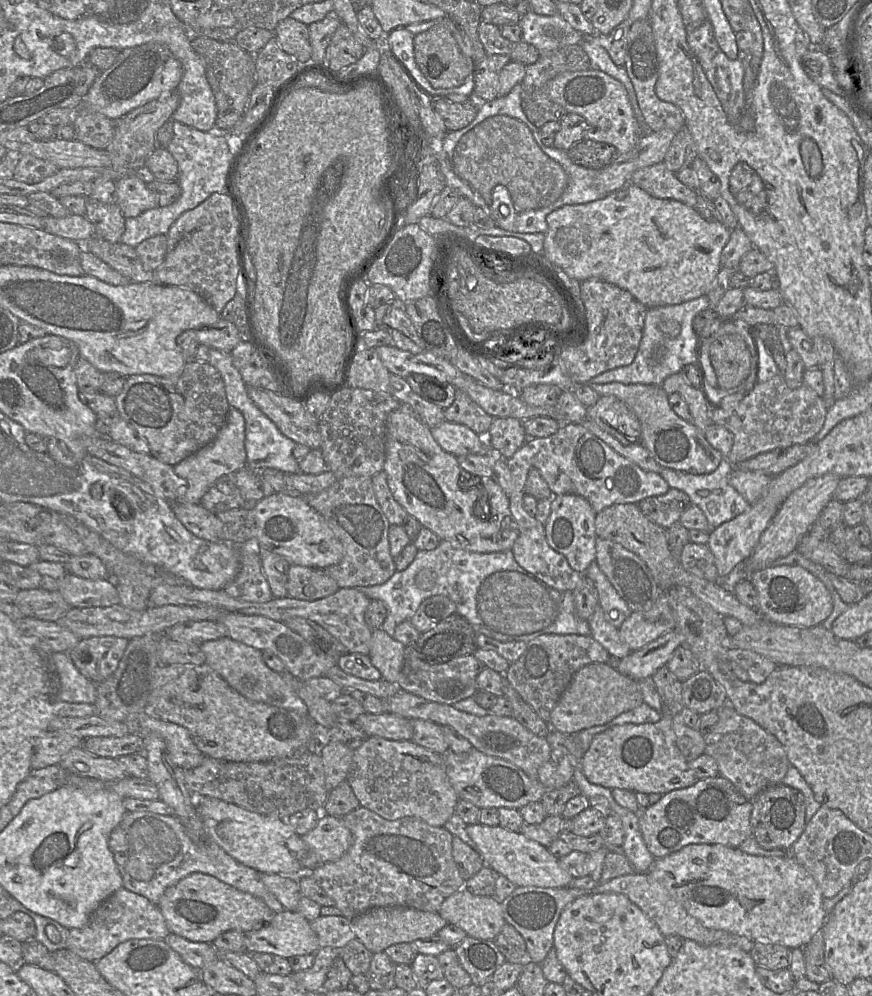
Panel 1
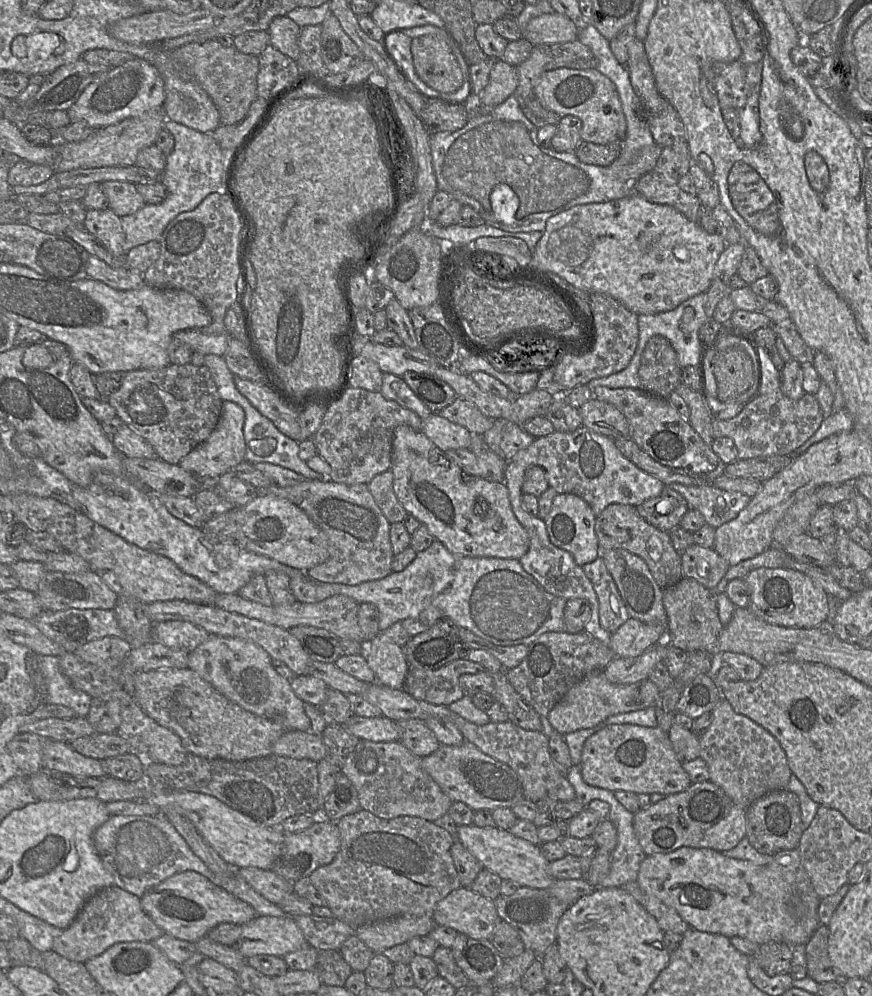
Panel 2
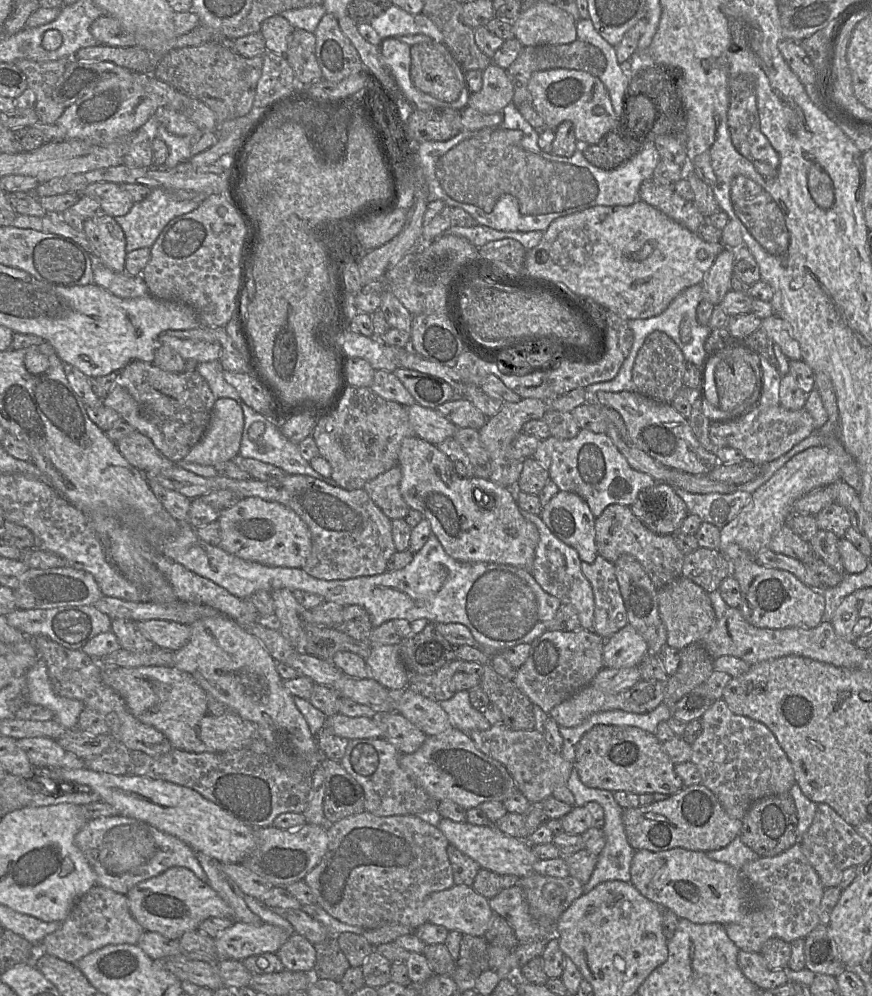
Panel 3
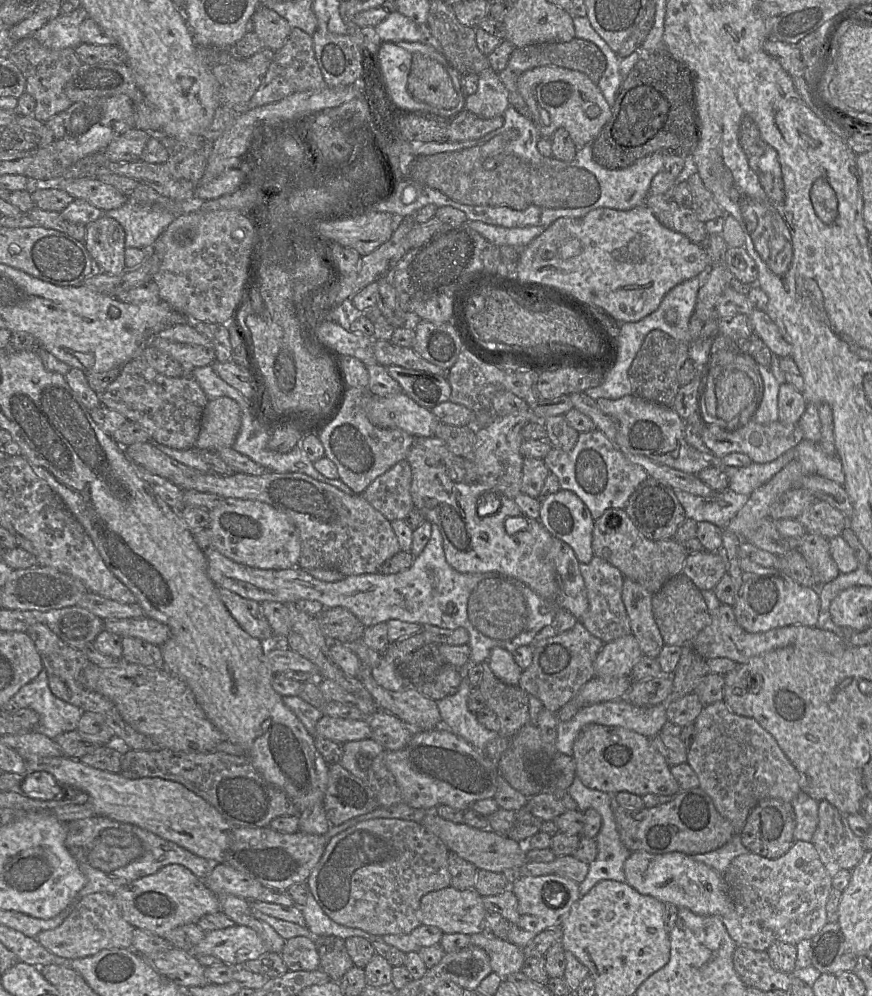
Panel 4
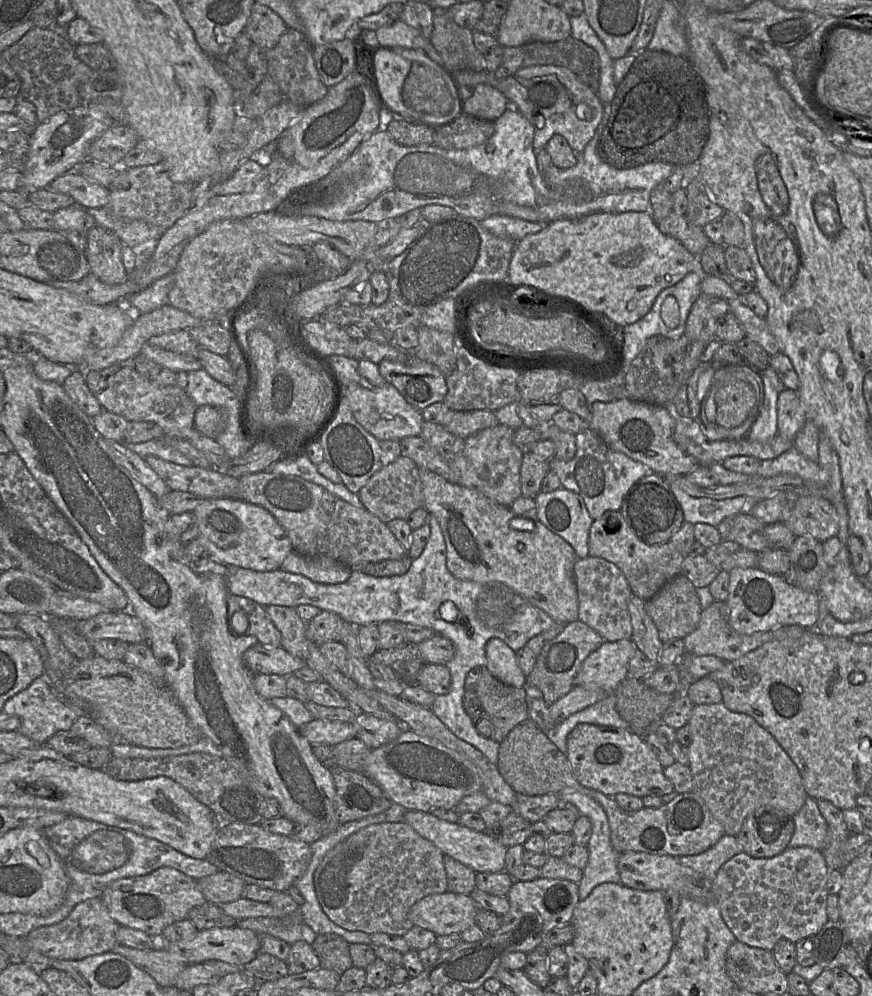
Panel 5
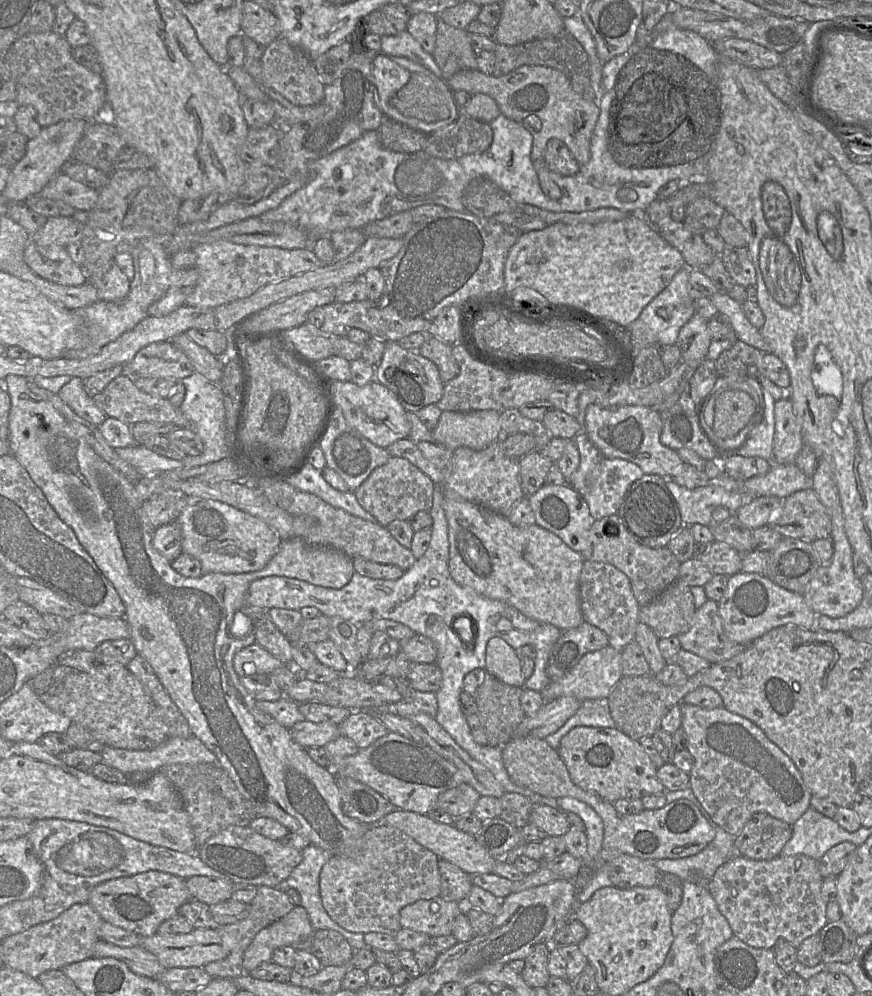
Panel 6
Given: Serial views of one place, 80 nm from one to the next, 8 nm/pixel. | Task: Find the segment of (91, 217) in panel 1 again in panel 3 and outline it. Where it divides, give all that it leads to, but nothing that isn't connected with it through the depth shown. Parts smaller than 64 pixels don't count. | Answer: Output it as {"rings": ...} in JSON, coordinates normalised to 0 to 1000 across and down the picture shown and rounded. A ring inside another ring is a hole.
{"rings":[[[116,214],[97,221],[96,233],[104,244],[106,260],[131,273],[143,273],[144,239],[130,218]]]}

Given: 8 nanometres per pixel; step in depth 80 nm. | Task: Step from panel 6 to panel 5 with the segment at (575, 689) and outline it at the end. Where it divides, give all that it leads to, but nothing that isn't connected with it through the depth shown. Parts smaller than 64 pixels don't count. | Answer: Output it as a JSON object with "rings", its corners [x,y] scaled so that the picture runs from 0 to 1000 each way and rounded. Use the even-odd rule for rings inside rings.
{"rings":[[[725,642],[694,644],[670,663],[659,681],[659,689],[703,696],[720,680],[721,665],[729,652]]]}

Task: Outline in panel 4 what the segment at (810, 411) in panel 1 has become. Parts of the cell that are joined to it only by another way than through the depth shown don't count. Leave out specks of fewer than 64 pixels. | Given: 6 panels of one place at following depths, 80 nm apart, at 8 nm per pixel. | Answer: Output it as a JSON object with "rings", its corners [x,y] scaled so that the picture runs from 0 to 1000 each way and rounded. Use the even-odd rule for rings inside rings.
{"rings":[[[862,421],[854,428],[842,433],[833,433],[820,427],[807,428],[805,442],[820,459],[828,460],[837,455],[856,456],[865,465],[885,464],[922,441],[921,433],[913,426],[898,426],[889,423],[870,426]]]}

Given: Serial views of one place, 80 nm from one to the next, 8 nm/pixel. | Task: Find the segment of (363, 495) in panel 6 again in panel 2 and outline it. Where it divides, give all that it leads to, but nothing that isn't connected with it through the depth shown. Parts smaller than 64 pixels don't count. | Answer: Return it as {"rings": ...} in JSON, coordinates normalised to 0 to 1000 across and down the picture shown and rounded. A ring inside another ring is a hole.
{"rings":[[[446,471],[429,478],[422,484],[422,491],[431,506],[447,526],[462,524],[467,514],[451,492],[451,475]]]}

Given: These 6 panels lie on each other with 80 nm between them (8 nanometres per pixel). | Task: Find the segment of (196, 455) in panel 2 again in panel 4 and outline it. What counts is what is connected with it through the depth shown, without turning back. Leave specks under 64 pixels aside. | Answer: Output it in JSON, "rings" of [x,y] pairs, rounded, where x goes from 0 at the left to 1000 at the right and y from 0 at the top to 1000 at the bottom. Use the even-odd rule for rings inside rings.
{"rings":[[[263,399],[241,402],[235,409],[224,450],[250,453],[267,448],[276,430],[276,410]]]}

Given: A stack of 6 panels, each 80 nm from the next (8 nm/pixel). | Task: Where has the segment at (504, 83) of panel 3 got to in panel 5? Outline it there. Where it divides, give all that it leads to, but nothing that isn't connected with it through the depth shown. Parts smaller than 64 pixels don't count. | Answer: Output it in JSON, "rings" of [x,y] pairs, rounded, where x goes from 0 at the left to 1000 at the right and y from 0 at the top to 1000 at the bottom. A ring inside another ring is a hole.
{"rings":[[[548,84],[530,107],[532,114],[568,121],[584,108],[584,101],[571,89],[560,84]]]}

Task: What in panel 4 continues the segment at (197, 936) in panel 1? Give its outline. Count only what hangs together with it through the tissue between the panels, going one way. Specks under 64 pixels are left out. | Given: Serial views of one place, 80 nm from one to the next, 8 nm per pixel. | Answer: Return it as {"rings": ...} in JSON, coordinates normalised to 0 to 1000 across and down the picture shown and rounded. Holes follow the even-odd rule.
{"rings":[[[195,867],[180,877],[139,891],[130,898],[141,922],[155,933],[189,942],[198,933],[225,926],[237,918],[253,915],[251,902],[209,868]]]}

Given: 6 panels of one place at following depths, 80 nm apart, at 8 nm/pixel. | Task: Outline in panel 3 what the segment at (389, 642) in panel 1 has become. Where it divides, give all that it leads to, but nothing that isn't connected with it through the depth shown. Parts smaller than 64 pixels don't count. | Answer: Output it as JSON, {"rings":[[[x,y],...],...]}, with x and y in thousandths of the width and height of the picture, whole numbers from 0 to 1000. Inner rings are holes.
{"rings":[[[437,648],[425,650],[420,662],[424,681],[446,693],[463,693],[468,688],[468,677],[463,671],[456,648]]]}

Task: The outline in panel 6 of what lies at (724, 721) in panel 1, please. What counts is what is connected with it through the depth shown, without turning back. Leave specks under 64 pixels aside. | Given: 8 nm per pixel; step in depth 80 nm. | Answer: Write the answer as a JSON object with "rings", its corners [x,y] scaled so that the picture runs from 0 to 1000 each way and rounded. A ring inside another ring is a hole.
{"rings":[[[783,704],[780,707],[782,716],[781,731],[784,733],[788,739],[787,752],[796,762],[795,770],[790,776],[791,790],[794,791],[794,794],[802,806],[805,808],[805,810],[808,812],[808,814],[812,816],[821,828],[827,830],[834,836],[841,839],[845,839],[865,817],[869,815],[877,815],[888,821],[897,823],[908,829],[929,810],[931,797],[927,790],[923,788],[917,774],[914,772],[907,761],[901,758],[889,746],[886,746],[866,726],[852,719],[835,714],[831,710],[811,712],[797,708],[791,708],[784,706]]]}

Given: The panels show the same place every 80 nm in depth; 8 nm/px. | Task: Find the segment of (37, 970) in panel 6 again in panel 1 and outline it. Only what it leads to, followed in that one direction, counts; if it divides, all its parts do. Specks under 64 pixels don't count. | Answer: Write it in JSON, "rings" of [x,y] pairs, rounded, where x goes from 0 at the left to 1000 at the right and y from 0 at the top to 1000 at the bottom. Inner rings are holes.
{"rings":[[[140,891],[111,911],[96,931],[79,934],[76,953],[109,967],[146,944],[189,943],[194,938],[182,911],[169,902]]]}

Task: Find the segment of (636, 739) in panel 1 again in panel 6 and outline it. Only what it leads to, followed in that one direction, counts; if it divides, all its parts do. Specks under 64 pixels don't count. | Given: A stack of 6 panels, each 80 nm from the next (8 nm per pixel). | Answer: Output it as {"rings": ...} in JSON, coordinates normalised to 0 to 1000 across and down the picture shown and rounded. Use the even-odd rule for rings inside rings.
{"rings":[[[659,730],[643,742],[639,755],[658,787],[697,805],[704,806],[710,802],[736,802],[764,795],[753,779],[755,772],[735,746],[708,731]]]}

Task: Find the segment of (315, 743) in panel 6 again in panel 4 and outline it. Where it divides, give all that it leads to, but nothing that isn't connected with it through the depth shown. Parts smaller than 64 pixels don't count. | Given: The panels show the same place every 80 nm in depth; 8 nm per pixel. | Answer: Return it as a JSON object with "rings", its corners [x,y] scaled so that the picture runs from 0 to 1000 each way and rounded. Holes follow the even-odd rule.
{"rings":[[[369,719],[364,725],[361,739],[389,746],[415,743],[425,740],[425,732],[420,723],[401,723],[381,719]]]}

